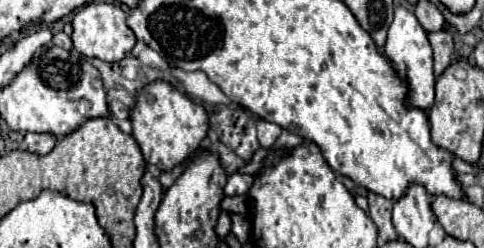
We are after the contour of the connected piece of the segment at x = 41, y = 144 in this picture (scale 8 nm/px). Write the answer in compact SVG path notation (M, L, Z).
M29 132L29 134L25 134L25 140L23 142L25 142L25 148L29 152L43 156L43 154L49 154L53 150L57 138L51 136L51 134L31 134Z

